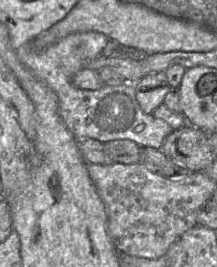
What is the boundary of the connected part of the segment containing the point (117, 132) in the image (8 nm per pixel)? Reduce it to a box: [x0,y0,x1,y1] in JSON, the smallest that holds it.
[16,32,174,149]

